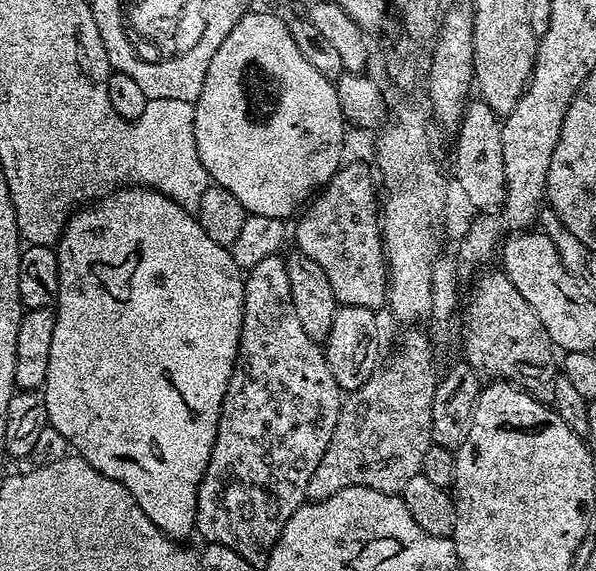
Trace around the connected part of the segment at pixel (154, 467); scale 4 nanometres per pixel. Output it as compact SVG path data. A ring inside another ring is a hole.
M122 187L79 208L67 221L56 252L58 295L54 309L56 327L52 335L52 359L48 359L48 375L44 386L46 420L56 431L60 431L60 435L64 435L67 446L77 456L121 483L134 496L144 515L152 519L152 523L156 523L172 538L186 539L182 537L193 534L196 529L194 520L198 488L216 443L222 400L238 358L246 286L243 270L238 268L227 246L218 245L208 239L208 235L204 235L204 227L200 227L197 216L191 210L182 209L172 198L145 187Z

